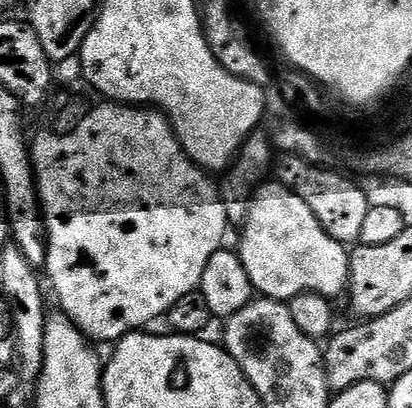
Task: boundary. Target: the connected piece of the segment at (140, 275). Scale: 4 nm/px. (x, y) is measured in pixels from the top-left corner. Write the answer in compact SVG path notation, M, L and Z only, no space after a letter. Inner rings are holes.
M110 101L102 104L104 107L92 106L73 133L67 137L45 133L33 143L33 166L35 182L39 184L39 201L43 209L43 222L47 224L47 261L45 272L51 278L51 287L59 298L58 306L64 315L68 315L75 322L76 327L96 344L114 344L132 331L143 331L154 319L162 320L167 310L185 293L199 290L201 273L205 273L205 265L209 265L209 257L217 253L224 246L223 238L229 231L229 224L222 204L219 188L213 182L212 176L183 151L174 129L167 121L167 116L155 109L144 109L134 105L120 105Z

